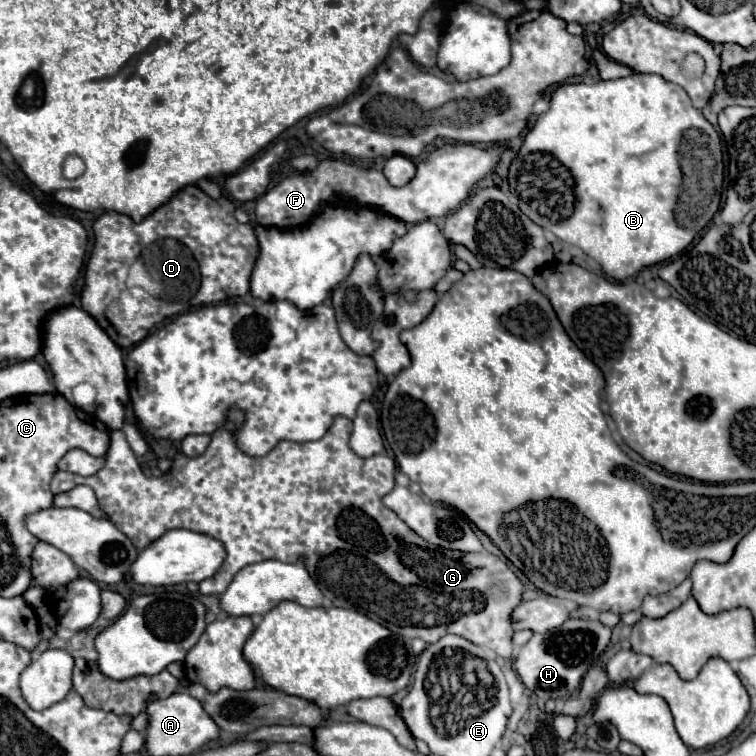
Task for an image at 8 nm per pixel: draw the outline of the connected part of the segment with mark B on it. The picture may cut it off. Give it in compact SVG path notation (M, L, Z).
M631 74L627 78L617 80L599 80L595 84L561 84L555 88L549 100L549 110L539 114L533 128L523 138L523 144L509 166L509 186L511 192L519 198L519 208L525 216L529 216L535 224L545 230L551 230L557 238L567 244L581 248L587 256L601 264L603 272L615 280L627 280L635 276L641 268L653 266L663 262L681 250L685 250L695 234L699 234L721 202L721 188L723 188L723 156L721 156L721 140L715 128L703 118L699 110L693 108L687 92L673 84L665 82L659 74Z

